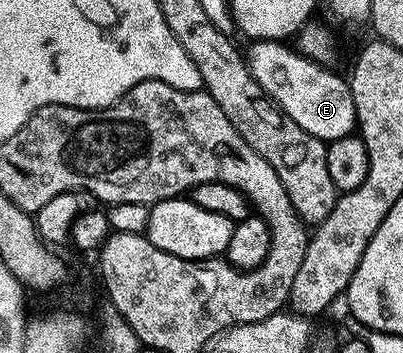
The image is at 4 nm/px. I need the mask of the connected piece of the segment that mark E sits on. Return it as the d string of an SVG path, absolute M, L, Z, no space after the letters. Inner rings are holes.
M253 42L250 47L250 51L247 50L246 53L246 60L252 76L254 77L254 79L256 79L265 95L269 97L269 99L271 99L271 101L273 101L273 103L275 103L277 107L281 108L281 110L283 110L285 114L290 116L292 121L295 121L295 123L297 123L299 127L302 127L302 129L304 129L306 133L309 133L310 135L312 135L312 137L316 137L316 139L327 145L344 138L351 137L355 134L355 131L357 130L359 124L359 121L357 119L357 105L354 103L352 86L345 78L343 80L340 76L332 73L333 70L330 70L327 66L321 66L317 64L315 61L310 60L308 57L302 56L297 50L294 50L293 48L292 50L288 49L289 46L287 44L284 44L283 42Z

